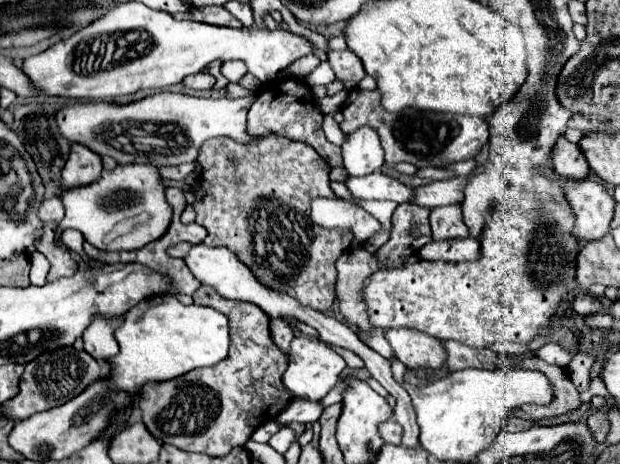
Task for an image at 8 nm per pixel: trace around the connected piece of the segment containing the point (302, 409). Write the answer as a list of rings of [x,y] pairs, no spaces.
[[[290,401],[276,417],[278,425],[288,425],[288,423],[314,423],[322,415],[320,403],[312,401]]]

